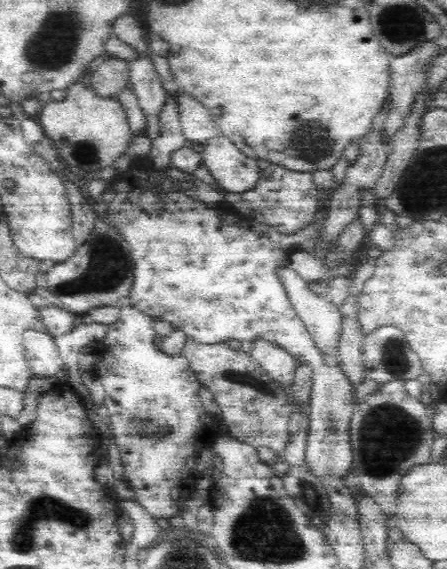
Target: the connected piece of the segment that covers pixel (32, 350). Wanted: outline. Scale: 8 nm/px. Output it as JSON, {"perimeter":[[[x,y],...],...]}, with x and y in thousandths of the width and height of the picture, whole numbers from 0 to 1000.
{"perimeter":[[[56,576],[49,583],[49,606],[76,661],[123,659],[141,641],[141,629],[132,624],[132,612],[119,591],[92,576]]]}

